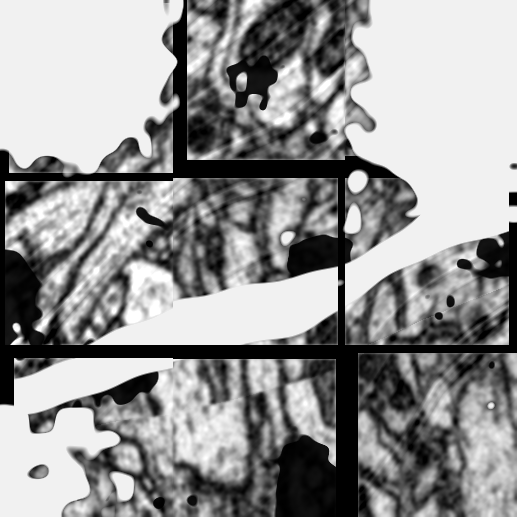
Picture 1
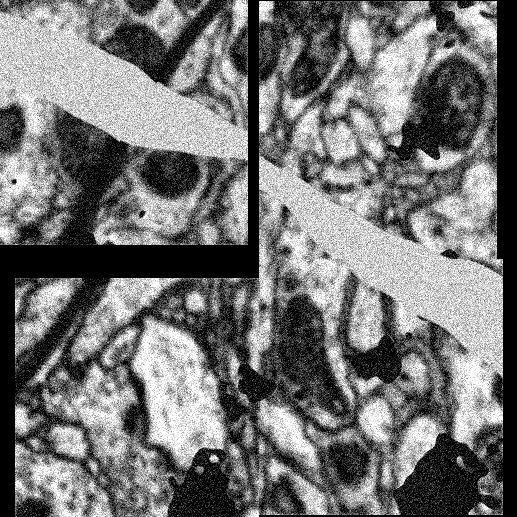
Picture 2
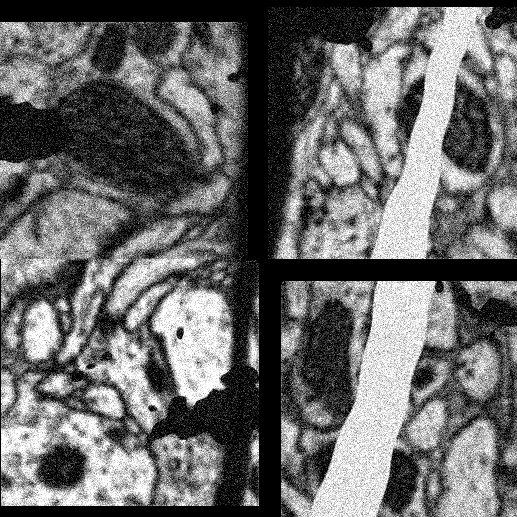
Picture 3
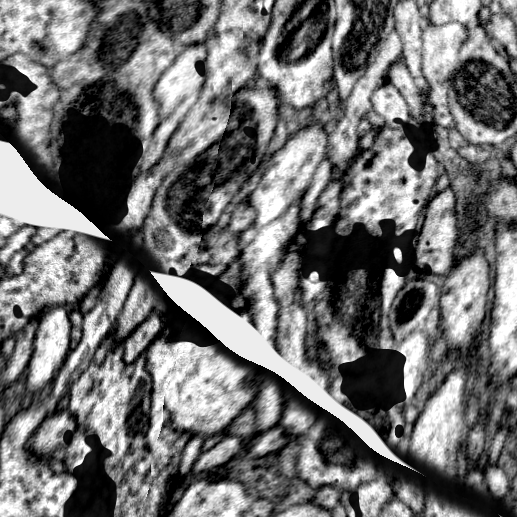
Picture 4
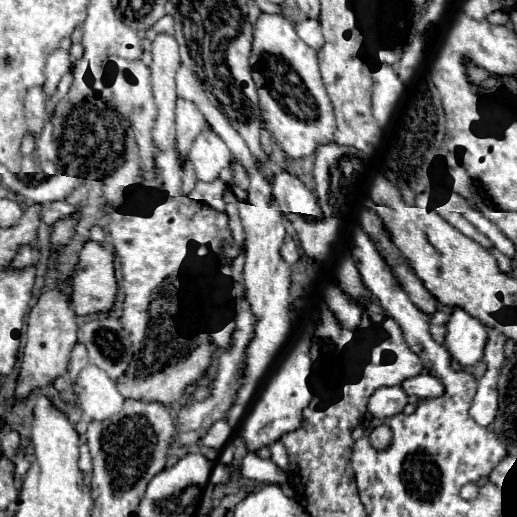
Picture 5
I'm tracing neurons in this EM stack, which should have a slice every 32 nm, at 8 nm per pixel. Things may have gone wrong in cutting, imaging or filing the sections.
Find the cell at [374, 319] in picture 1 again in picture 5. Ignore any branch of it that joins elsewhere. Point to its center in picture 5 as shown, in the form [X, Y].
[93, 284]

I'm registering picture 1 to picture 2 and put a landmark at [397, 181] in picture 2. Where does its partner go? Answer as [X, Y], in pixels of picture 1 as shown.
[399, 195]

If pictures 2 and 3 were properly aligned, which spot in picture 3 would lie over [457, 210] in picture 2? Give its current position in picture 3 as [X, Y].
[487, 237]

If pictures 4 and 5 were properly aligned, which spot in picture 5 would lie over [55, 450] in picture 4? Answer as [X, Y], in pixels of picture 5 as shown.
[420, 397]

